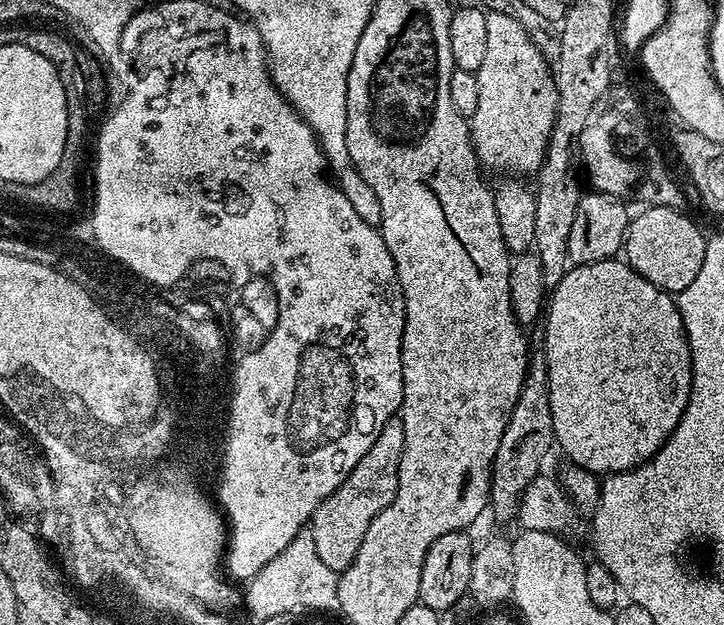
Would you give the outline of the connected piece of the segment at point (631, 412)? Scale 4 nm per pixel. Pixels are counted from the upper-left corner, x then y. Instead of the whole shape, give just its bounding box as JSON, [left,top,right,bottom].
[542,259,692,474]

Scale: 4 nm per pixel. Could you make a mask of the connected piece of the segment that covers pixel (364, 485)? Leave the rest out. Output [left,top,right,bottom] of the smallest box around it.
[310,415,406,574]

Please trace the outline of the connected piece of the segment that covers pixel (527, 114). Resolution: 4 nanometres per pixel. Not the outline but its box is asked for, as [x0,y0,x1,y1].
[470,12,558,174]

